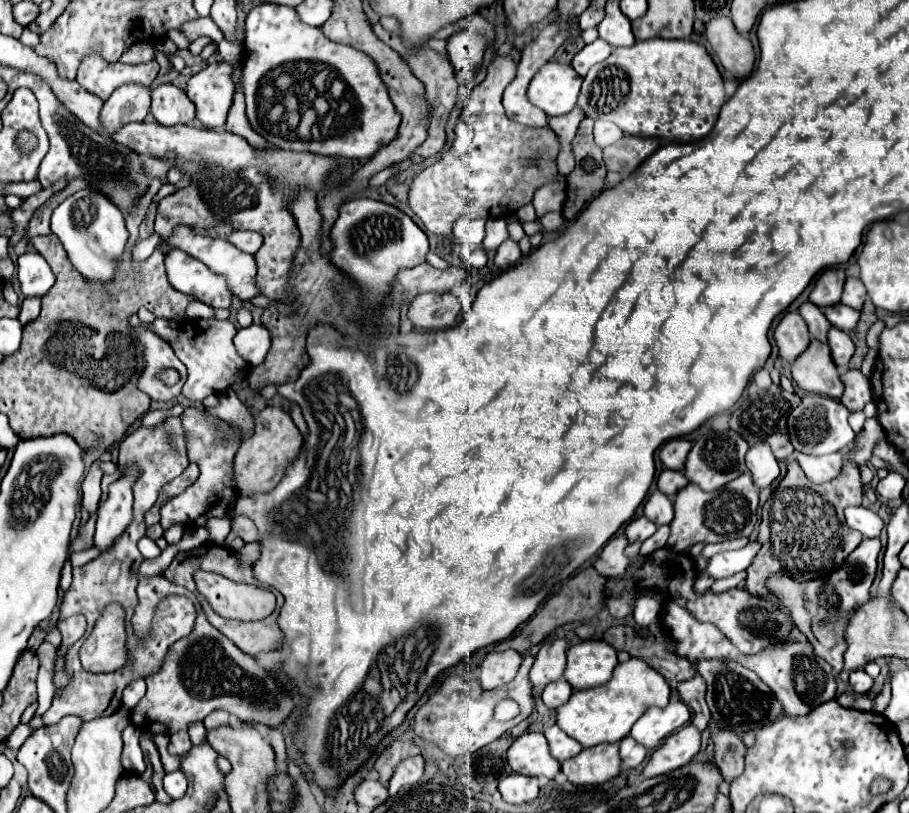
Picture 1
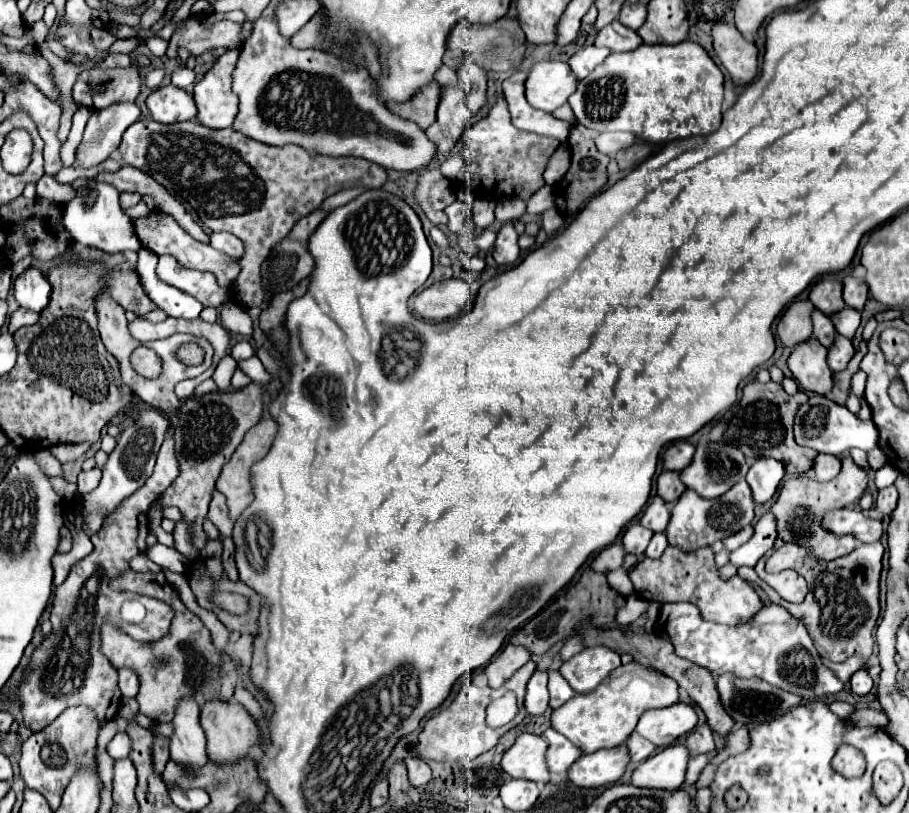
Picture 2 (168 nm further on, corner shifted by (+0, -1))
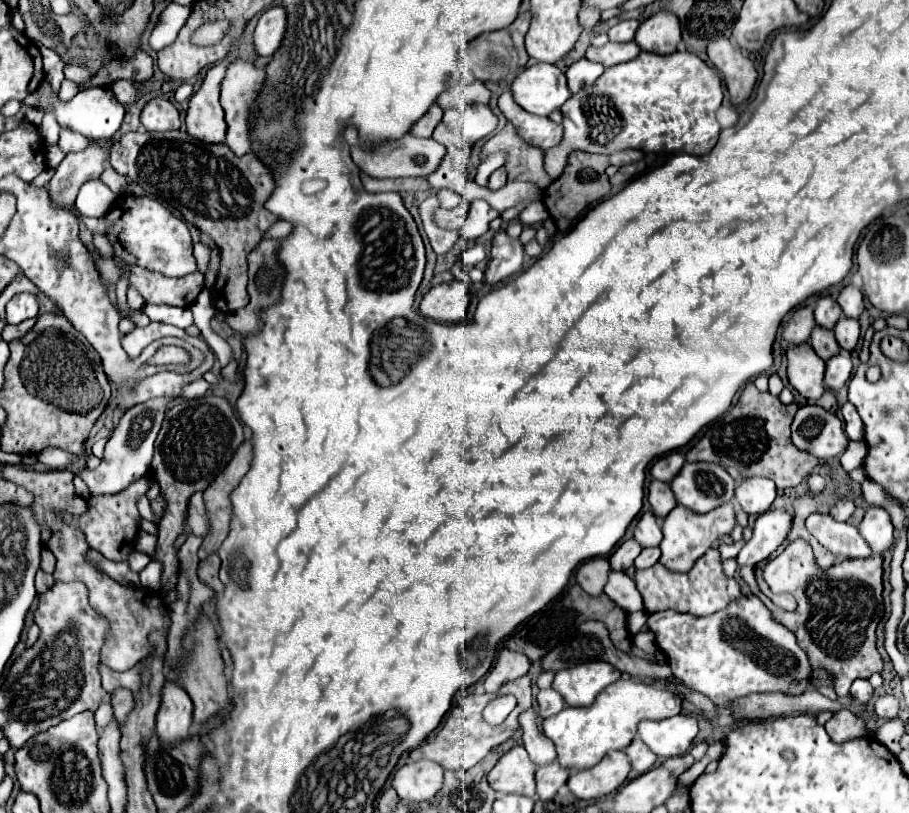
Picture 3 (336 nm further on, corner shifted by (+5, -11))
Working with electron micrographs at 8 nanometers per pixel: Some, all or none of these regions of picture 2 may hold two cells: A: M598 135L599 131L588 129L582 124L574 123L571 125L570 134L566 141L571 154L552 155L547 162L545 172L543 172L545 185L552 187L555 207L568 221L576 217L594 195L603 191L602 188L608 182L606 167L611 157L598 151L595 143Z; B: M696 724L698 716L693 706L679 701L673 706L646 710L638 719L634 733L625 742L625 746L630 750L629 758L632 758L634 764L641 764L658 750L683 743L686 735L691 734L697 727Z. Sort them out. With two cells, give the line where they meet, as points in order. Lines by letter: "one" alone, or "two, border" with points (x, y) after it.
A: two, border (571, 154), (568, 169), (552, 187)
B: two, border (634, 731), (647, 738), (658, 749)

